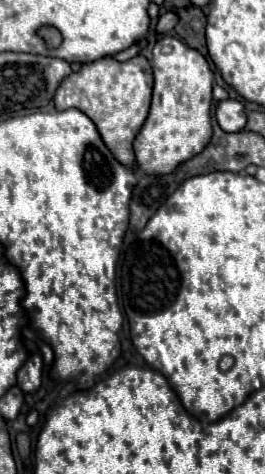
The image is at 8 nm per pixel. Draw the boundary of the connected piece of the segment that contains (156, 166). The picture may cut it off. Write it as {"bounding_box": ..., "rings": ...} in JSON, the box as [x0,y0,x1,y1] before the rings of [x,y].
{"bounding_box":[133,36,213,174],"rings":[[[163,36],[157,40],[151,66],[155,76],[151,110],[133,142],[133,148],[137,164],[145,174],[169,174],[181,162],[199,154],[211,140],[213,70],[199,50],[185,46],[175,36]]]}

